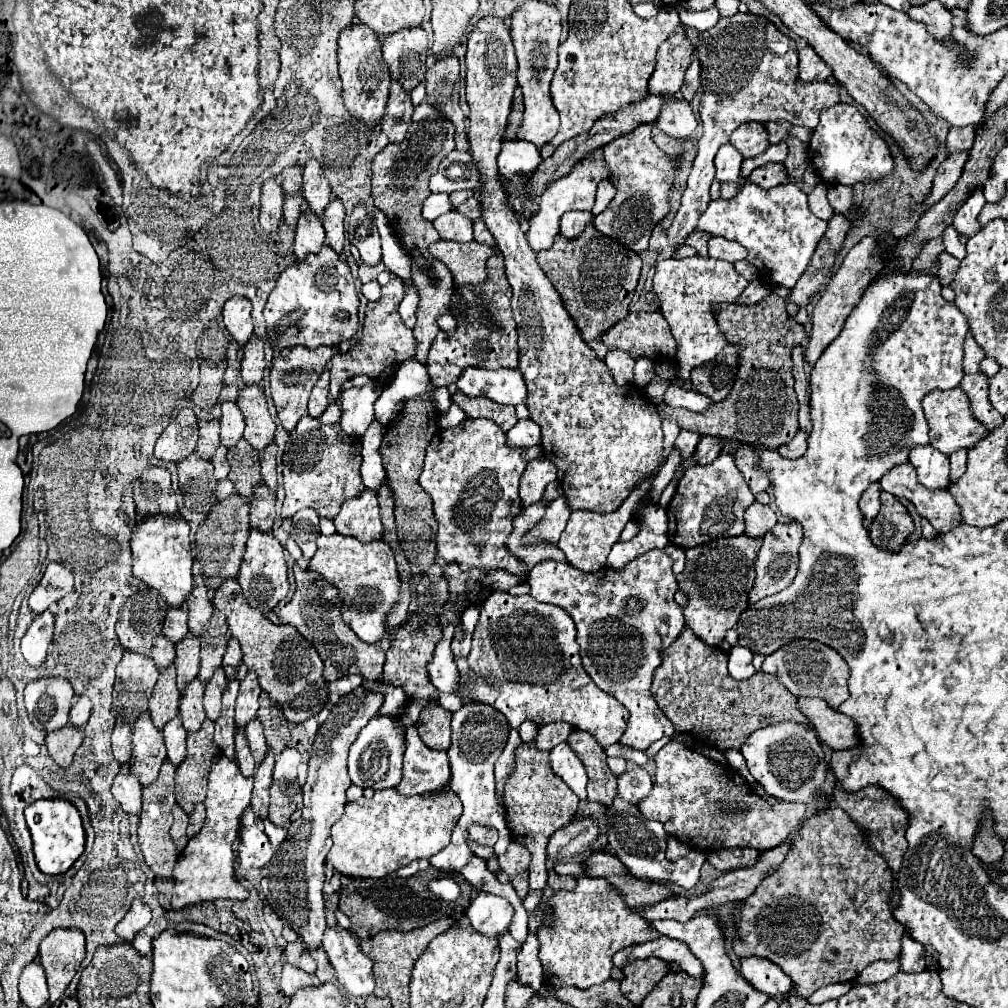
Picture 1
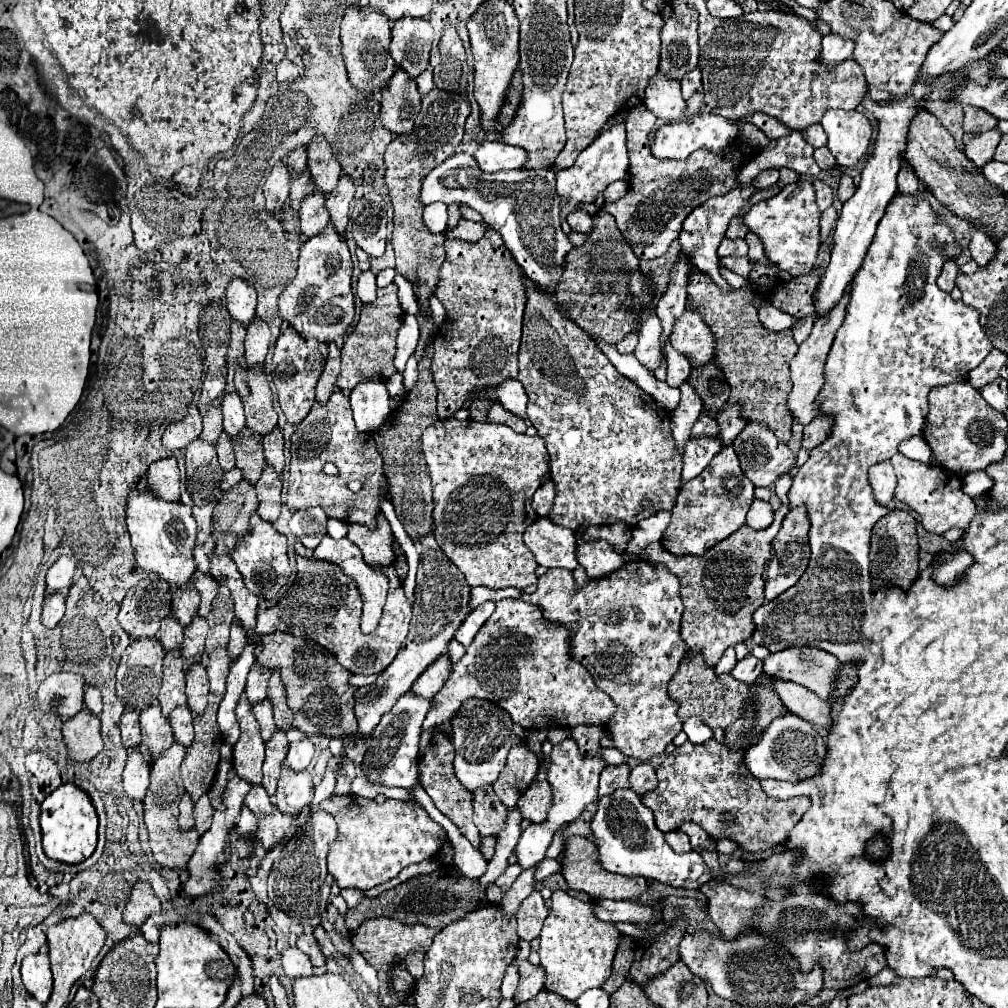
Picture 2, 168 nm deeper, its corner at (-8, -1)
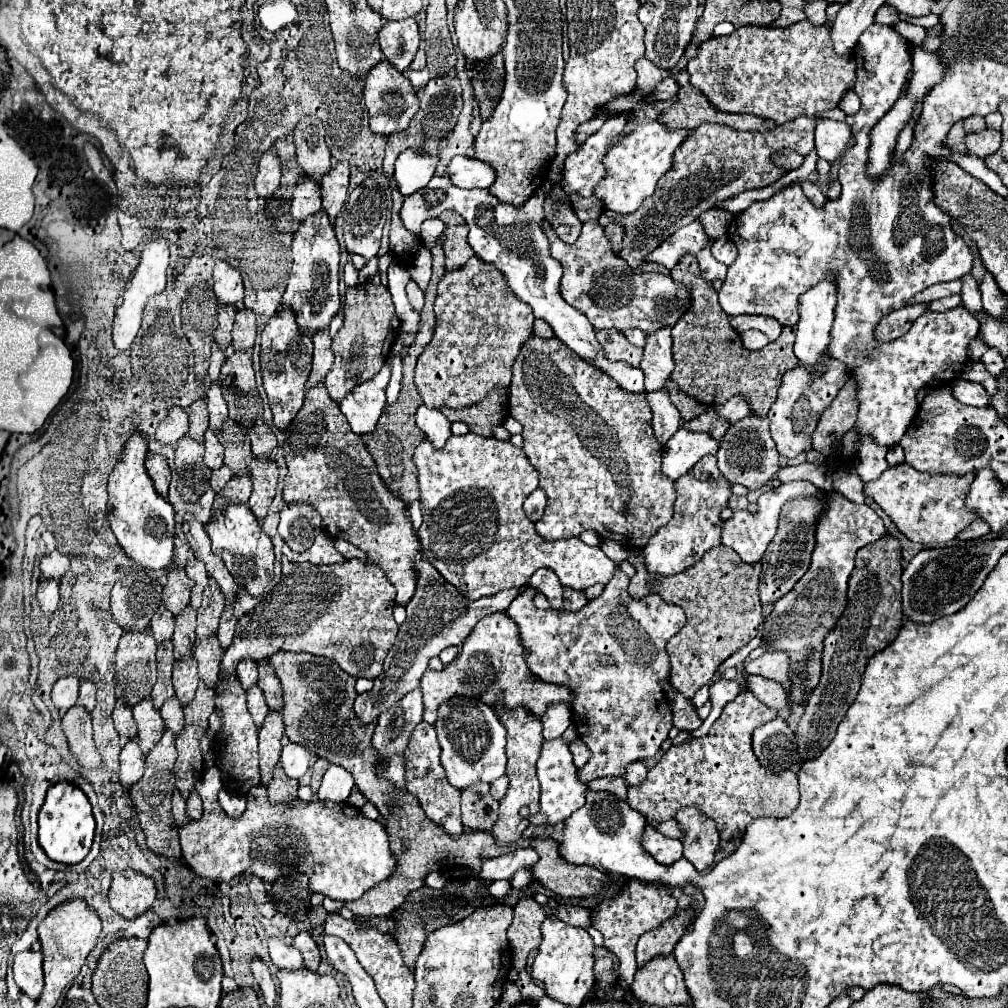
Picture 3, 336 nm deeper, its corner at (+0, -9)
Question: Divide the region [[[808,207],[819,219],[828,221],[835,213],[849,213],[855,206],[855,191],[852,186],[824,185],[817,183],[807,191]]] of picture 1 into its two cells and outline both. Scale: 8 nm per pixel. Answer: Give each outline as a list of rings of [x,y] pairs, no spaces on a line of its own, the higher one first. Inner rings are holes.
[[[821,182],[817,183],[815,187],[807,191],[807,194],[809,210],[819,219],[829,222],[836,211],[834,211],[831,203],[828,201],[828,185],[824,185]]]
[[[830,185],[828,186],[828,201],[836,213],[849,213],[855,206],[855,191],[852,186]]]

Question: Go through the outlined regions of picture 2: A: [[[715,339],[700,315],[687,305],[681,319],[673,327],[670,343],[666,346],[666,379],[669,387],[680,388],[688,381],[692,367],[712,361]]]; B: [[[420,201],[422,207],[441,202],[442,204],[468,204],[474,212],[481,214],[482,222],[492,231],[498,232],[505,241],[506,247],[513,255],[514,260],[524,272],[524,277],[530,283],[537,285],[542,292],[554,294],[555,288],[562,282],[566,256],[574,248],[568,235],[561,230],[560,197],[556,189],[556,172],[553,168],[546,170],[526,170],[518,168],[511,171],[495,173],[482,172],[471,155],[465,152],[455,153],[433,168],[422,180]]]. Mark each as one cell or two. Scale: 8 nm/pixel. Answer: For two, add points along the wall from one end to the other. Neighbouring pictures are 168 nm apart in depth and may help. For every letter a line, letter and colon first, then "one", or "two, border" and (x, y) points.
A: two, border (669, 344), (680, 351), (692, 366)
B: one

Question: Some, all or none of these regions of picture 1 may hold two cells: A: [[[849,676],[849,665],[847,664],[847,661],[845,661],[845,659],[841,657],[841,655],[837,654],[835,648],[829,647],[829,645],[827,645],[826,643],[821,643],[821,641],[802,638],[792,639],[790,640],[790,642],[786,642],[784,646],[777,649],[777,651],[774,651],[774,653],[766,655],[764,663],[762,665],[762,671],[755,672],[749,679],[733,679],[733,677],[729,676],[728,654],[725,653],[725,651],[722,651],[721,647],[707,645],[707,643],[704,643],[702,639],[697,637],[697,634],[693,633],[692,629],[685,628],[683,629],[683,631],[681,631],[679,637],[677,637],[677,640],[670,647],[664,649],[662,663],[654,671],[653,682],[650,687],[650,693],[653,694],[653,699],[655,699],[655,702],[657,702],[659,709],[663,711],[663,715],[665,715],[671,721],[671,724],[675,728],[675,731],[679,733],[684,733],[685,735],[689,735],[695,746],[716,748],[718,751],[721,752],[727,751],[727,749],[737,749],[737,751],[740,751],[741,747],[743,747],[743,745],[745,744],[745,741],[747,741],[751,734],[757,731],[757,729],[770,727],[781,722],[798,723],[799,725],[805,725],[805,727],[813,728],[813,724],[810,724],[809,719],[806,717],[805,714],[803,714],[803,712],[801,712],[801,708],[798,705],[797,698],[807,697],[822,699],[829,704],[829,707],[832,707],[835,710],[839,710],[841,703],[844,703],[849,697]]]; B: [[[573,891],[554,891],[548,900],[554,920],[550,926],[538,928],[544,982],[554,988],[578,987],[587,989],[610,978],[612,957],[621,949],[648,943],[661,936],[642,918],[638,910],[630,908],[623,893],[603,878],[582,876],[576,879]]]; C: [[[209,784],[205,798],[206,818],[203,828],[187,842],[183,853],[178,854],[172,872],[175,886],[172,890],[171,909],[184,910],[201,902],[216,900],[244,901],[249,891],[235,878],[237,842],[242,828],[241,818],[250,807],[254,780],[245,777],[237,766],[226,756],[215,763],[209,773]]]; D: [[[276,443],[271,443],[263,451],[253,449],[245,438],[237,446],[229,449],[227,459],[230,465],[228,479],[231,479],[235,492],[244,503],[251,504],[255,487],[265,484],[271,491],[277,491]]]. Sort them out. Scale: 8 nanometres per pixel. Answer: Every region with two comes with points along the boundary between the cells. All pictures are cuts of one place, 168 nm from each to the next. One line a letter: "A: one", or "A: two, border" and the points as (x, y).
A: two, border (761, 671), (772, 674), (796, 698)
B: one
C: one
D: two, border (260, 452), (259, 474), (262, 483)

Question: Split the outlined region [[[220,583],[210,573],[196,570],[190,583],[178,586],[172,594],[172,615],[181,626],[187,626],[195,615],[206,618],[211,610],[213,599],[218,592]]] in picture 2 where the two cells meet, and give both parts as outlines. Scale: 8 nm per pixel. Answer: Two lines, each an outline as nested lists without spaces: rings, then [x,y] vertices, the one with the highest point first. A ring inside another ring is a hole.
[[[196,570],[196,572],[194,572],[194,577],[192,577],[191,582],[194,584],[195,589],[199,591],[200,595],[198,615],[206,618],[206,616],[209,615],[213,599],[215,599],[220,583],[218,583],[218,579],[213,578],[210,573],[207,574],[202,572],[202,570]]]
[[[192,582],[178,587],[177,592],[172,594],[172,615],[179,620],[181,626],[187,626],[198,615],[200,595]]]

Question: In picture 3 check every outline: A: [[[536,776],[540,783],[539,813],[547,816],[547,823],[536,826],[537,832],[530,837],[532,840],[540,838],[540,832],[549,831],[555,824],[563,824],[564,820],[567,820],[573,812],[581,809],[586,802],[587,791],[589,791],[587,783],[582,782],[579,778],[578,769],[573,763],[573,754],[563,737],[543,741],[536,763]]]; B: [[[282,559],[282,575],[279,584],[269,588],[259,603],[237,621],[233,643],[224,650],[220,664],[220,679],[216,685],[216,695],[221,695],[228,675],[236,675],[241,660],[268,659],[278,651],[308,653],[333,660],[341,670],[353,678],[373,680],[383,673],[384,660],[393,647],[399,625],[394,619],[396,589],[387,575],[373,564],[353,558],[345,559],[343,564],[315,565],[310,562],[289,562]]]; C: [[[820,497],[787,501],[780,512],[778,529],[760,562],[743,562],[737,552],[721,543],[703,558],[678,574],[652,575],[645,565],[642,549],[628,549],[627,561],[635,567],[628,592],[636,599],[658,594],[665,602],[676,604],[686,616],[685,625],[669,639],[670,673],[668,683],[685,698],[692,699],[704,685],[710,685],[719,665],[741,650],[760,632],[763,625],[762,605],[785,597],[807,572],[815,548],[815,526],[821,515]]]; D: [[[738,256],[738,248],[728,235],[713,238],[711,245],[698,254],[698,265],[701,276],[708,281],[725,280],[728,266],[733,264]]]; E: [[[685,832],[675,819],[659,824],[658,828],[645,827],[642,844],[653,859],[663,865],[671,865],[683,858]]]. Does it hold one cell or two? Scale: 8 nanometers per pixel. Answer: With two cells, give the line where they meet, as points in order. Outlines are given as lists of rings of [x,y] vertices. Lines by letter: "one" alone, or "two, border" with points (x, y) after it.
A: one
B: one
C: two, border (761, 561), (757, 595), (758, 600), (762, 604)
D: two, border (710, 245), (709, 252), (727, 266)
E: two, border (655, 829), (668, 836), (681, 841)

